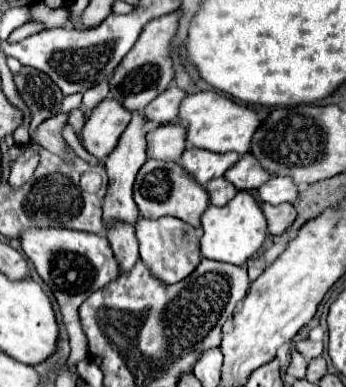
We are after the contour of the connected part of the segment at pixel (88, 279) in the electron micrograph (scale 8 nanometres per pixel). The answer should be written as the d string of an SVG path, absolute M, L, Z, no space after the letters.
M44 227L44 229L26 229L20 235L20 243L24 253L30 257L30 261L36 265L38 275L44 279L48 287L52 287L52 293L60 305L64 325L70 335L70 347L72 353L68 357L68 367L76 367L82 359L88 357L88 341L80 327L80 319L76 319L78 307L82 305L88 295L120 275L120 265L112 253L112 247L108 245L108 239L104 235L92 235L84 231L68 231L64 227Z

